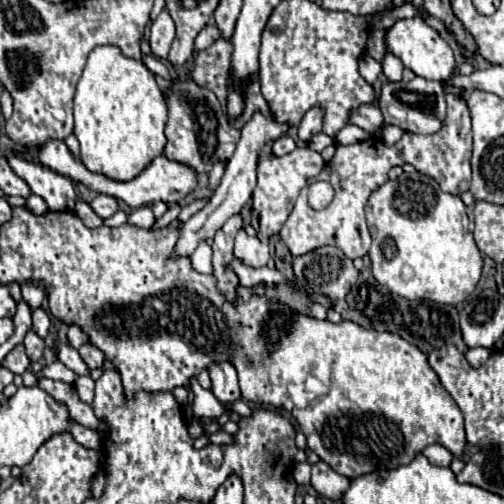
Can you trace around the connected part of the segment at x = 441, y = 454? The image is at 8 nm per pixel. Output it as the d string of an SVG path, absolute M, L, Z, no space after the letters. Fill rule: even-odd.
M439 444L427 446L427 448L423 450L423 456L425 456L433 466L445 466L445 468L447 468L447 466L451 464L451 460L453 460L451 452L449 452L447 448L439 446Z

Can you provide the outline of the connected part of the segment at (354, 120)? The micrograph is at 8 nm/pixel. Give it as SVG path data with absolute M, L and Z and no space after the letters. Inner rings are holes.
M363 104L361 108L353 110L349 116L349 122L363 128L369 134L375 134L375 136L381 136L383 126L385 126L379 106L369 106L369 104Z

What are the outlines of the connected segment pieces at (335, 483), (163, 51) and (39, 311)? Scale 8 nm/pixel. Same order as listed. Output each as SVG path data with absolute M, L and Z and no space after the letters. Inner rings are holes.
M317 462L311 466L311 486L325 498L331 498L331 500L341 500L345 490L349 488L349 478L347 476L341 476L337 474L329 464L325 462Z
M163 10L159 14L157 20L153 20L151 24L151 34L149 34L149 44L151 44L151 52L153 56L165 60L171 48L171 42L175 38L175 24L169 16L167 10Z
M35 308L35 312L33 312L33 328L31 328L31 330L33 330L37 336L45 338L45 336L49 334L49 326L51 326L51 320L49 320L47 312L45 312L43 308Z

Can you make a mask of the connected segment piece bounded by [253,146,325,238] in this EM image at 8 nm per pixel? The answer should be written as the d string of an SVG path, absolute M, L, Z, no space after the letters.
M295 148L293 152L277 158L269 156L259 160L257 168L257 188L253 190L253 208L259 212L259 224L261 224L261 234L263 236L277 236L281 226L285 224L287 216L293 210L293 202L297 200L301 188L307 184L309 178L315 178L323 170L323 158L319 152L311 148Z

